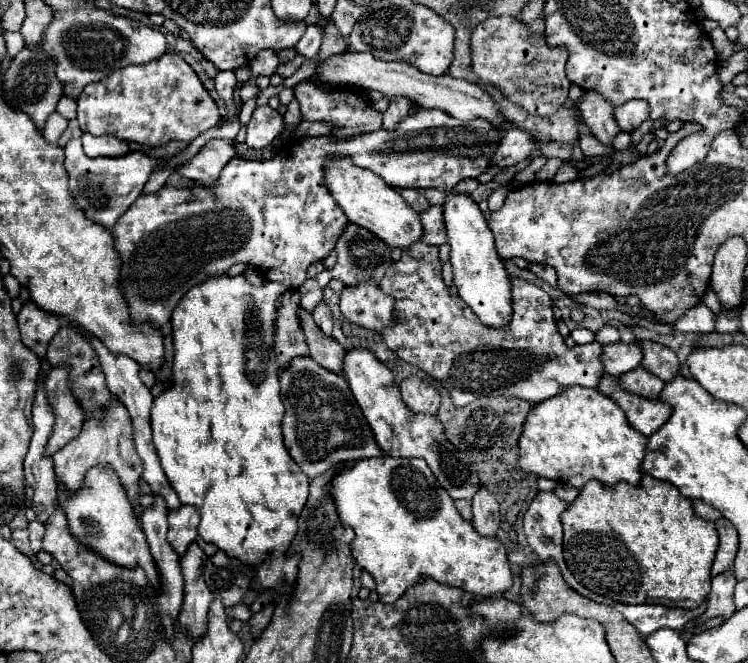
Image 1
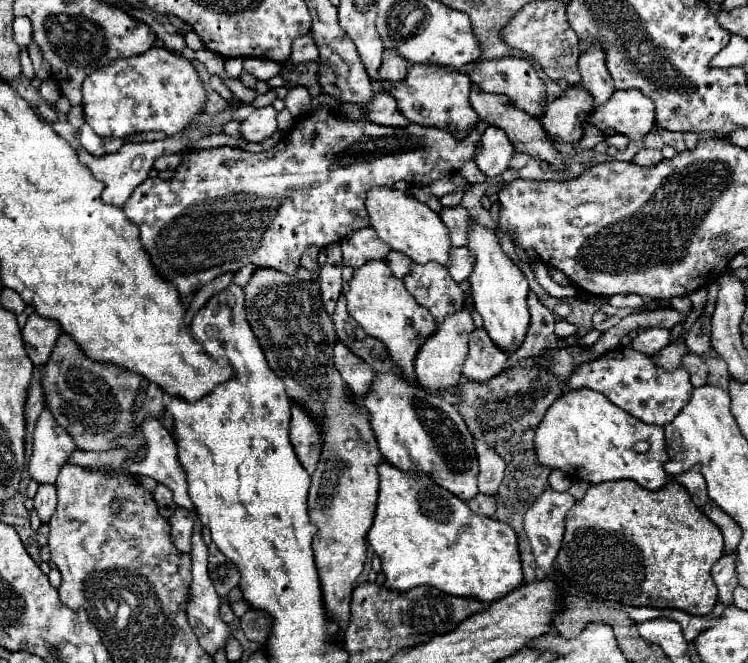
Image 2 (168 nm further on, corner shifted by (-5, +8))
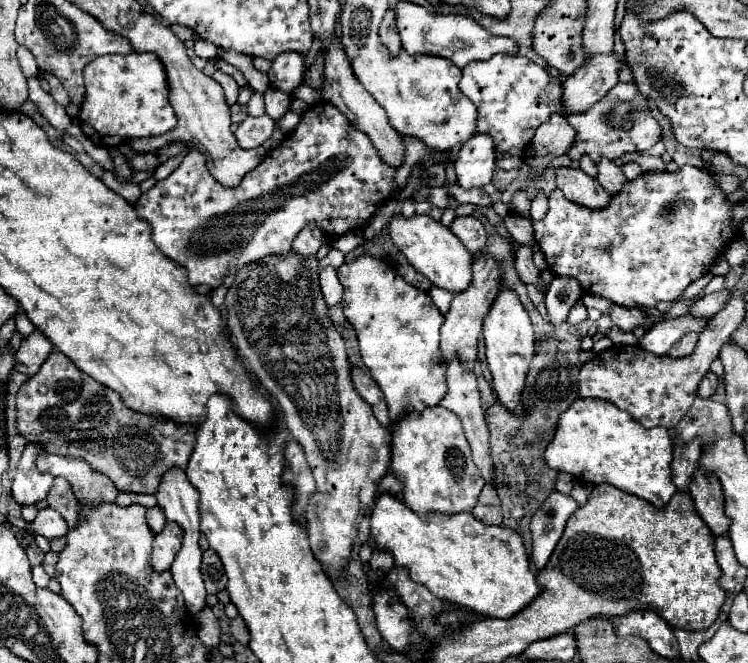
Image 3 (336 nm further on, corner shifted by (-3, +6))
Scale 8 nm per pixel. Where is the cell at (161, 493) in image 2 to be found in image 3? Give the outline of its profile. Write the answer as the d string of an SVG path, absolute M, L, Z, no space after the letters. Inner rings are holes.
M157 506L147 510L147 526L151 528L151 532L153 532L153 534L159 534L159 532L163 530L165 522L167 522L167 520L163 518L163 510L159 510Z

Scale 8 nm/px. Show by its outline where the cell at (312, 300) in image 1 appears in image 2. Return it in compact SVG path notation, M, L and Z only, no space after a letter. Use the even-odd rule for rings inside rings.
M309 248L309 252L305 252L305 256L301 256L301 266L313 274L313 280L319 278L319 262L317 262L317 254L319 254L317 248Z

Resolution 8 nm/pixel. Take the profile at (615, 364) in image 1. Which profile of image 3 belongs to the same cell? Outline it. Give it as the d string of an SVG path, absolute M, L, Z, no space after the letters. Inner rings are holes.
M683 314L679 318L667 318L663 322L653 324L647 334L641 338L639 346L647 352L653 352L657 356L665 356L669 348L685 334L689 332L701 332L709 324L713 316L693 316L693 314Z

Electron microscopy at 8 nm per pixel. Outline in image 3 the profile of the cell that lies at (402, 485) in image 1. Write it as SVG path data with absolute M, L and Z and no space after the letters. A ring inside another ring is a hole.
M381 494L371 512L371 536L379 550L389 550L395 558L395 564L409 570L411 580L427 586L437 598L471 608L475 614L487 618L511 618L541 594L541 586L537 584L535 572L531 570L521 536L515 534L515 530L503 526L485 526L469 512L421 518L401 498Z

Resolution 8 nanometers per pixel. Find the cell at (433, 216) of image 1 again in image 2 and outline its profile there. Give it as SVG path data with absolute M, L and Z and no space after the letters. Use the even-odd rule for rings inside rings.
M455 206L455 208L443 208L439 212L443 224L449 230L449 238L453 246L465 246L465 230L467 230L467 220L469 214L463 206Z

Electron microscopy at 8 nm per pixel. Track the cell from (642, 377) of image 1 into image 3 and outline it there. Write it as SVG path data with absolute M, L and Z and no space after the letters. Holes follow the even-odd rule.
M691 332L687 336L683 336L677 344L673 344L673 348L669 350L669 356L673 358L681 358L681 356L689 356L697 344L699 335L697 333Z

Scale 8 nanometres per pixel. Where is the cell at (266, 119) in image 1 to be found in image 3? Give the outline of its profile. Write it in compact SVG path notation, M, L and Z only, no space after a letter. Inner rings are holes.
M267 114L259 116L259 118L245 118L237 130L235 130L235 138L239 142L241 148L245 150L251 150L251 148L257 148L261 146L273 132L275 128L275 120L271 120Z

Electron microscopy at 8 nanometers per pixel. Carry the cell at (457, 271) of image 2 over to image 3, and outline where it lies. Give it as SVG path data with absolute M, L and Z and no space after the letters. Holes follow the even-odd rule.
M429 290L435 306L439 308L441 314L447 314L449 306L451 306L451 300L453 300L453 294L447 294L447 290Z

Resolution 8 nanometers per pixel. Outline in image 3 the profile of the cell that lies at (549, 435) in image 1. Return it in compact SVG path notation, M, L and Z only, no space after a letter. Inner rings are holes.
M577 398L561 416L553 442L545 450L545 460L559 472L573 474L589 484L613 484L615 488L639 496L657 508L665 508L677 486L671 480L673 444L667 428L643 428L625 410L607 400Z

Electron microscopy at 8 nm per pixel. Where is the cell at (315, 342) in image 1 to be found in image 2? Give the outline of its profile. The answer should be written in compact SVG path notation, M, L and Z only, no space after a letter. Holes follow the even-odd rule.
M339 338L333 348L333 364L339 370L341 378L349 388L353 388L355 396L363 396L373 380L373 370L367 362L355 356Z

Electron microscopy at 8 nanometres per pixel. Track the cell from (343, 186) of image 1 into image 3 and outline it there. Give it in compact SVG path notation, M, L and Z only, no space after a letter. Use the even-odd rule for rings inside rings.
M415 214L413 218L395 216L389 224L389 230L391 230L393 244L407 256L409 264L415 270L419 270L423 276L431 280L433 286L459 294L471 284L473 258L465 250L461 240L441 222L435 222L431 216L419 216L419 214Z

